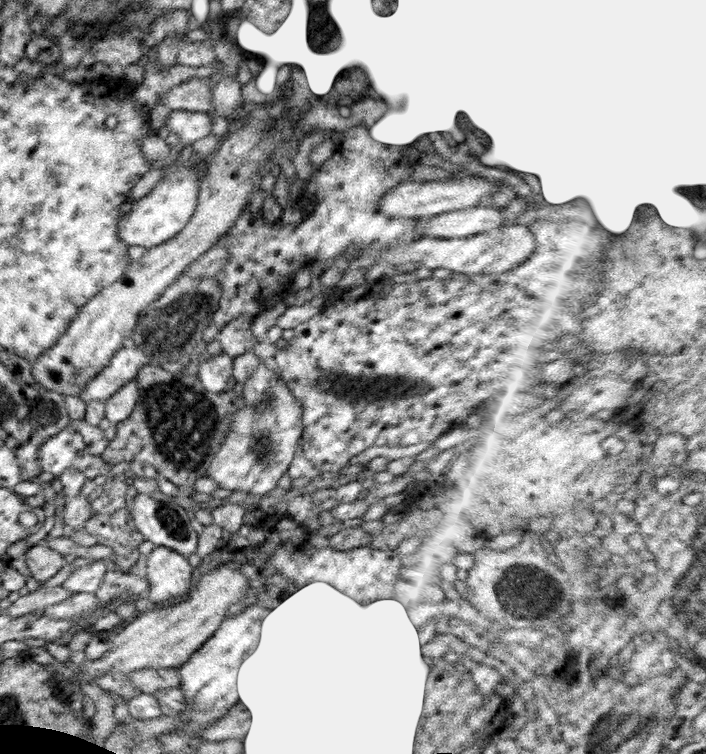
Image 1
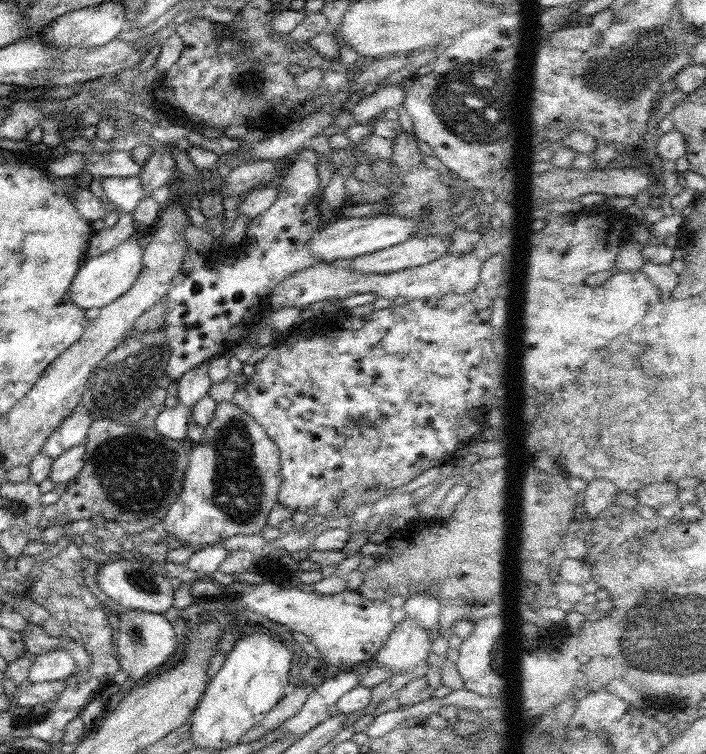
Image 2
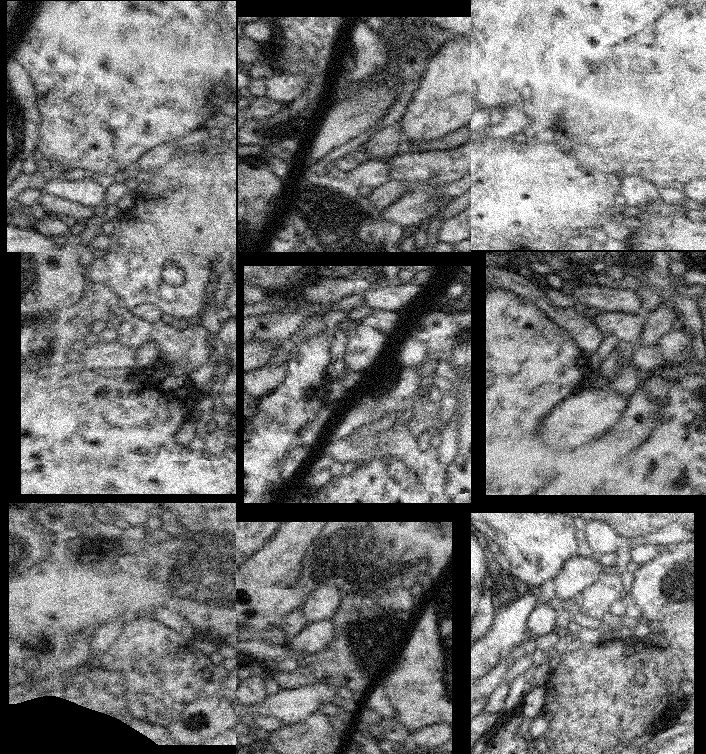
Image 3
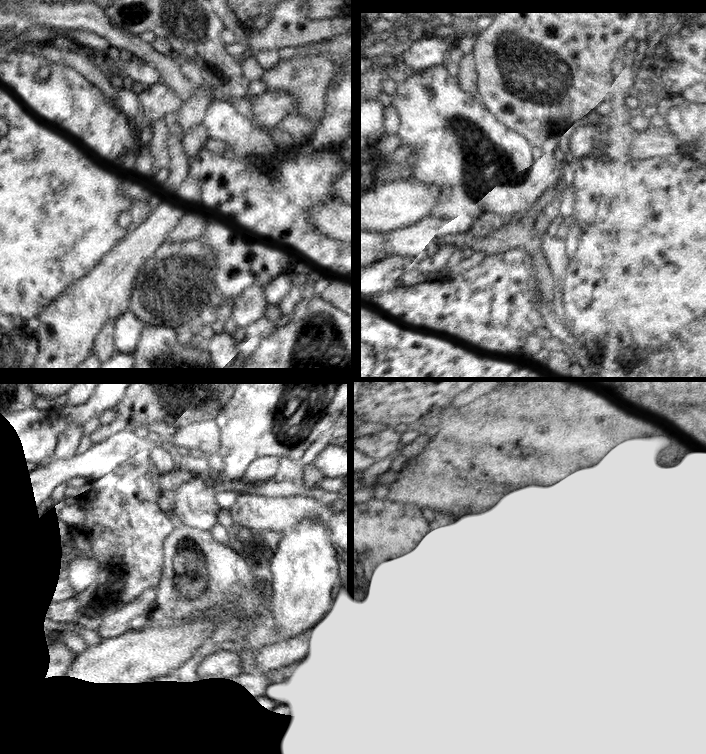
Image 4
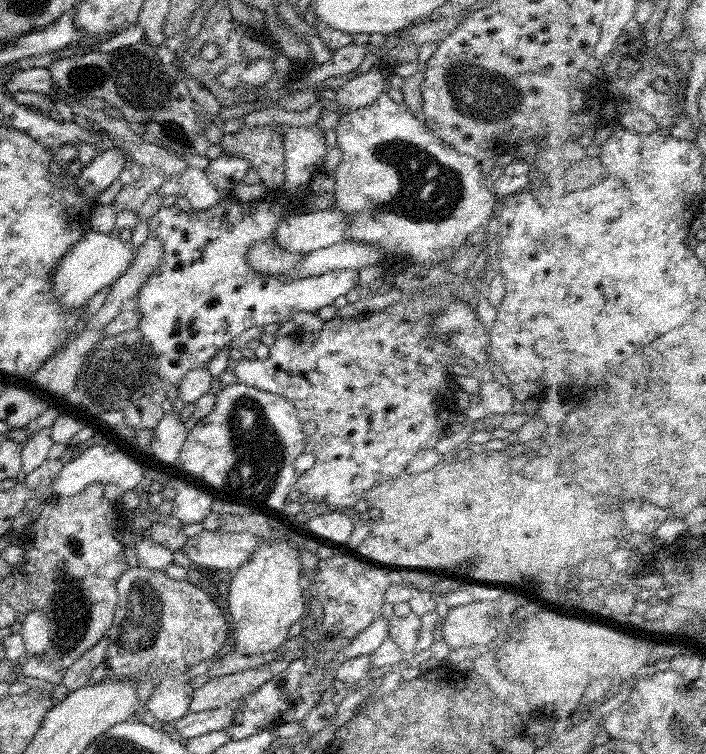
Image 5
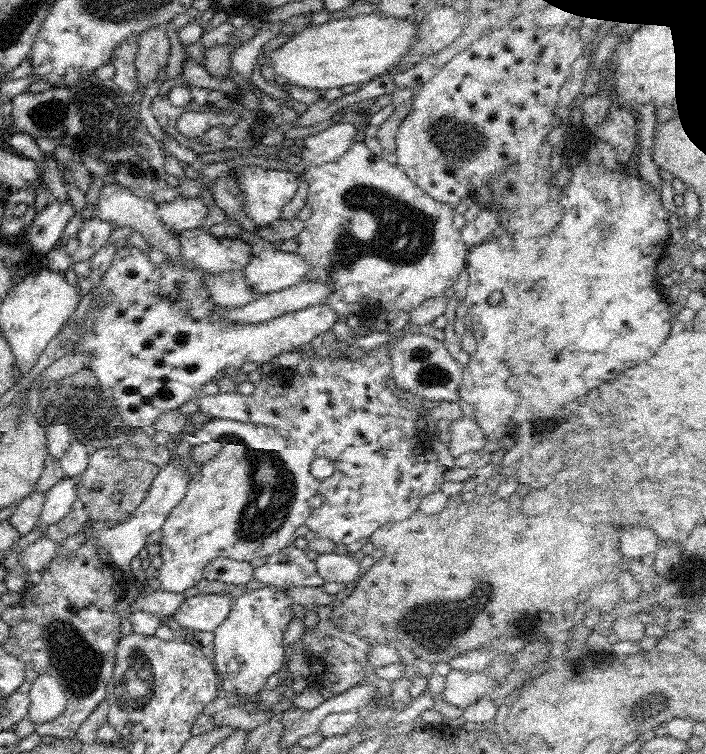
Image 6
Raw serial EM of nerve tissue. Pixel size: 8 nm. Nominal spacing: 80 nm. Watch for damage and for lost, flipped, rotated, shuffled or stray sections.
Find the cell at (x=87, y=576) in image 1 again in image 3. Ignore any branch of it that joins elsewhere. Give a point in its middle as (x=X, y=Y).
(x=282, y=87)

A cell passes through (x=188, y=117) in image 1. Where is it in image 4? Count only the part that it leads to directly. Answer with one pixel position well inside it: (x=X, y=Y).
(x=154, y=101)

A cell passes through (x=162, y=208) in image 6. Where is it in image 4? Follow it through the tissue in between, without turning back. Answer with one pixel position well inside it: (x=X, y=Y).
(x=268, y=109)

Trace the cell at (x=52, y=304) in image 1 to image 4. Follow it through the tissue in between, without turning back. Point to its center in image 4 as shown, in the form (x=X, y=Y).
(x=42, y=198)

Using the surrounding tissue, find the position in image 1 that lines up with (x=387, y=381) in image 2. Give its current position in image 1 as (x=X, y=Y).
(x=418, y=348)

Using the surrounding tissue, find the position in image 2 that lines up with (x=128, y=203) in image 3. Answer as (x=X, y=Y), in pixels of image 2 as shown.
(x=373, y=545)

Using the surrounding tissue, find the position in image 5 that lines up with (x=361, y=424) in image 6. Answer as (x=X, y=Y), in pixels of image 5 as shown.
(x=378, y=382)

